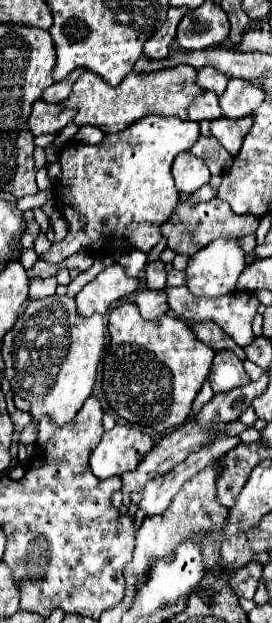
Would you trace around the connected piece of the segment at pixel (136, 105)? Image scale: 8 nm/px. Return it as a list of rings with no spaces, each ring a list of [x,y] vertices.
[[[179,65],[153,73],[129,73],[117,87],[111,87],[93,71],[85,71],[75,81],[71,95],[61,105],[77,109],[77,125],[95,125],[103,133],[119,133],[145,115],[173,115],[179,119],[187,119],[189,103],[193,103],[197,95],[205,93],[195,83],[195,75],[197,71],[193,67]]]

